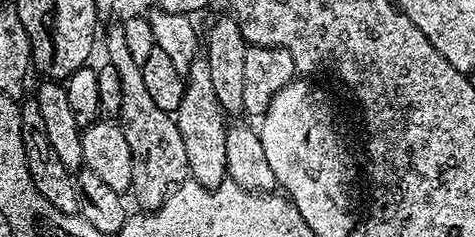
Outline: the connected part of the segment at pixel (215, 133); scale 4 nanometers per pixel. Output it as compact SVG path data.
M204 58L192 62L189 72L185 73L186 93L180 102L176 119L180 138L184 138L184 150L188 154L189 179L205 188L220 186L226 175L226 129L227 117L216 102L212 90L212 78L208 74L208 62Z

